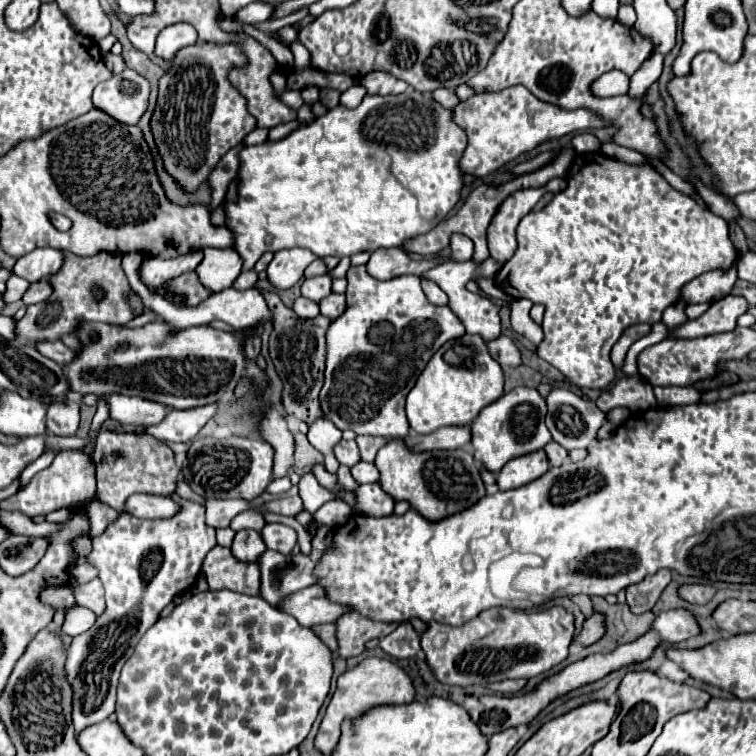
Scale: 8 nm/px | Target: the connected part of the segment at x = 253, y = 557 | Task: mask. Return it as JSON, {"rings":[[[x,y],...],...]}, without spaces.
{"rings":[[[239,530],[233,538],[231,550],[235,558],[243,562],[257,562],[257,556],[265,550],[265,542],[261,540],[261,534],[255,530]]]}

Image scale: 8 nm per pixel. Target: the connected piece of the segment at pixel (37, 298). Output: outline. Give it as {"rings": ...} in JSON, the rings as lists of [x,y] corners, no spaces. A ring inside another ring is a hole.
{"rings":[[[39,280],[27,288],[22,301],[26,306],[45,302],[51,296],[51,290],[53,290],[53,286],[49,280]]]}

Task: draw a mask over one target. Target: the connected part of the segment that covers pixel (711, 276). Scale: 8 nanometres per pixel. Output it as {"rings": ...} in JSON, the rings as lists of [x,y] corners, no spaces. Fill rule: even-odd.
{"rings":[[[737,260],[729,268],[709,270],[683,288],[683,300],[691,304],[715,302],[717,298],[727,296],[737,282]]]}

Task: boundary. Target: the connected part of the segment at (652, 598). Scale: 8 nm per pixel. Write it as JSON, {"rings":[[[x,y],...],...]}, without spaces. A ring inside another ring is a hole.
{"rings":[[[659,570],[651,576],[645,576],[641,582],[631,584],[627,588],[627,604],[633,614],[643,614],[651,610],[665,590],[665,586],[671,582],[671,570]]]}

